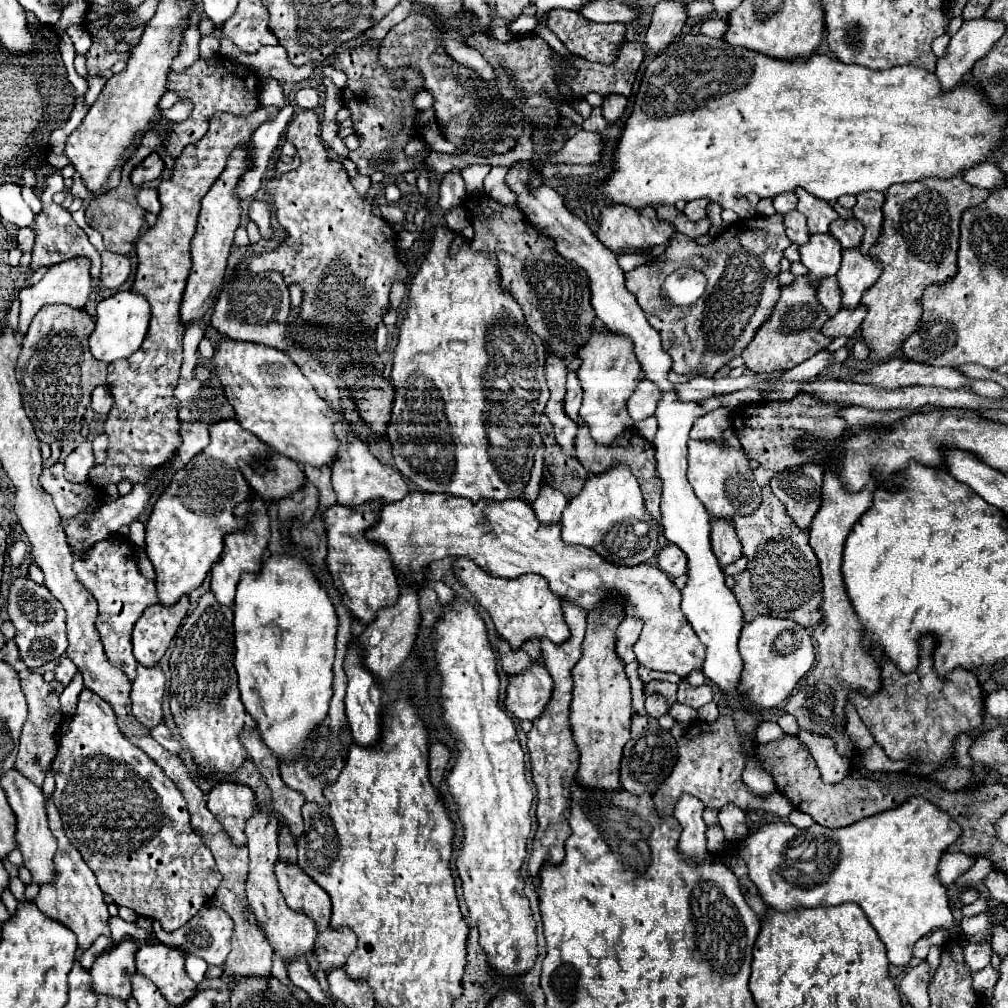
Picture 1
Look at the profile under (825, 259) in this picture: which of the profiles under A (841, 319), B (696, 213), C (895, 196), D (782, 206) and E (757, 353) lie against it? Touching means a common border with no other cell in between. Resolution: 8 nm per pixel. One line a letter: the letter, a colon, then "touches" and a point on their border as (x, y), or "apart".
A: apart
B: apart
C: apart
D: apart
E: touches (809, 283)

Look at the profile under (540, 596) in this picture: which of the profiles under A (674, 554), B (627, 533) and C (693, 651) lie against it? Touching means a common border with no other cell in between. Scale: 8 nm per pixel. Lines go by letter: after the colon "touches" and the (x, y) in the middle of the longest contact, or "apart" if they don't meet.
A: apart
B: apart
C: touches (514, 577)

